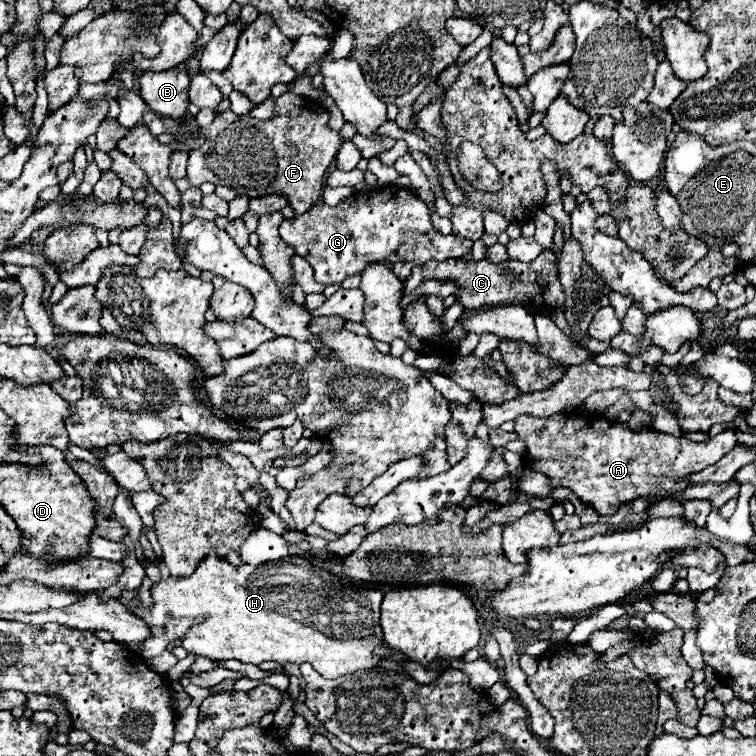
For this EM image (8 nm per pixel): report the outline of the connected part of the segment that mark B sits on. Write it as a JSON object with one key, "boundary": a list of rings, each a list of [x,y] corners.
{"boundary":[[[186,64],[168,72],[142,72],[140,96],[156,114],[182,120],[188,114],[188,80]]]}

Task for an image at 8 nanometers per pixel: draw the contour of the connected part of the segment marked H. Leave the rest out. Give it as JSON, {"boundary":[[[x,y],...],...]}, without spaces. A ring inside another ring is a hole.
{"boundary":[[[292,546],[284,560],[236,568],[212,552],[196,566],[192,576],[162,578],[150,588],[152,606],[130,606],[130,612],[150,628],[166,626],[174,618],[202,618],[188,628],[182,646],[186,652],[212,660],[308,662],[324,678],[374,668],[380,656],[374,656],[372,650],[384,644],[378,624],[384,594],[328,572],[318,558]]]}

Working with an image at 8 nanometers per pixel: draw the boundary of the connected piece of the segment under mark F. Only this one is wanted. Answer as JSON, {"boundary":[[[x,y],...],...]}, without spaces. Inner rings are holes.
{"boundary":[[[288,92],[276,100],[276,114],[278,116],[274,116],[272,120],[256,120],[252,116],[238,116],[232,110],[216,114],[210,126],[200,128],[200,136],[204,138],[204,144],[190,150],[188,180],[192,180],[192,186],[200,186],[202,182],[222,184],[222,186],[232,188],[236,194],[246,194],[248,198],[282,194],[288,198],[288,204],[294,208],[296,214],[308,212],[308,208],[322,196],[328,168],[334,156],[338,154],[344,138],[340,132],[328,126],[330,114],[316,100],[308,100],[304,96],[296,96]]]}

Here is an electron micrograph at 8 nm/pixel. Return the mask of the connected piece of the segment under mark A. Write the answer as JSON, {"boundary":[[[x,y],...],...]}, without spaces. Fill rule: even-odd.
{"boundary":[[[552,414],[548,418],[518,416],[516,434],[526,442],[526,464],[552,478],[552,488],[570,488],[584,504],[594,506],[602,516],[616,514],[618,508],[638,496],[668,494],[684,490],[688,476],[716,464],[738,442],[736,432],[724,430],[706,442],[676,438],[658,430],[630,432],[626,424],[598,422],[602,416]],[[598,424],[604,424],[598,430]],[[598,486],[602,490],[598,490]]]}

